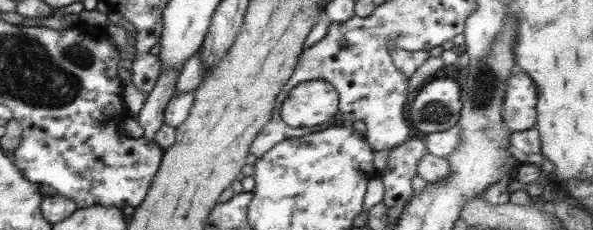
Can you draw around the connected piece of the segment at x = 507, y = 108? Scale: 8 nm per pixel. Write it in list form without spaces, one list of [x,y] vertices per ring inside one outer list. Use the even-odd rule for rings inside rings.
[[[519,69],[507,79],[502,101],[502,124],[510,132],[535,127],[537,90],[534,82]]]

